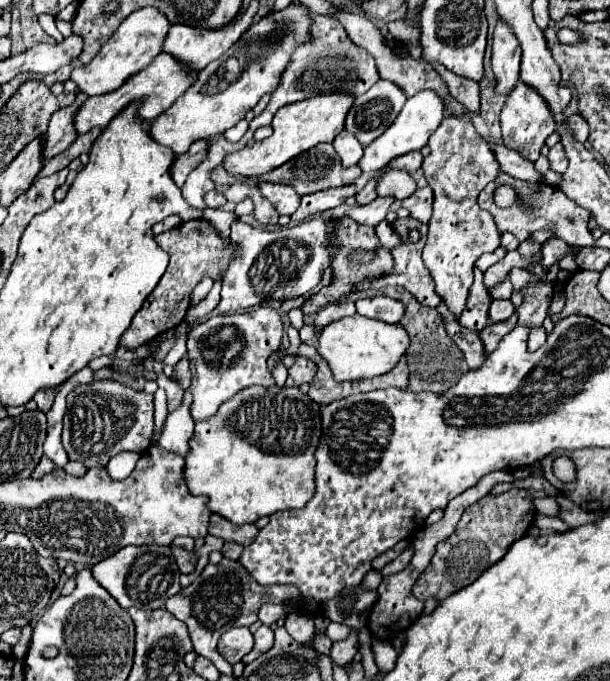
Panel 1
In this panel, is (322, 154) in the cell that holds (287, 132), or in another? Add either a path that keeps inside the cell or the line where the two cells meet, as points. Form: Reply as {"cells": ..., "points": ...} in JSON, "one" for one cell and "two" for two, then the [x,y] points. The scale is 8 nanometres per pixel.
{"cells":"two","points":[[244,178],[259,178],[261,175],[273,171],[273,169],[284,165],[287,161],[298,157],[301,153],[321,143],[333,144]]}

